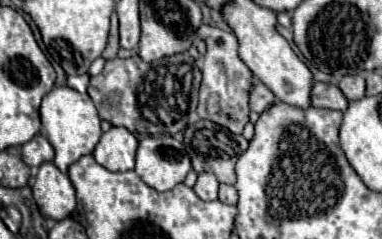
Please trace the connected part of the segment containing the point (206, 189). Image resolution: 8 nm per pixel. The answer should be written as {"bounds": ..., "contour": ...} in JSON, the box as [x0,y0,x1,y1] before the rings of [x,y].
{"bounds":[194,173,218,201],"contour":[[[200,173],[198,181],[194,185],[194,193],[202,201],[214,201],[214,199],[218,199],[218,179],[212,173]]]}

